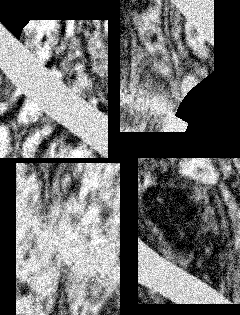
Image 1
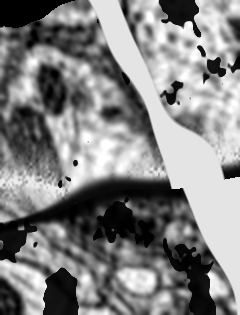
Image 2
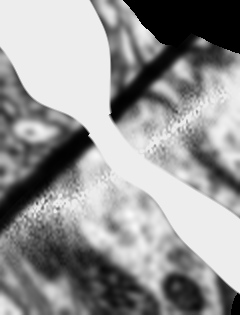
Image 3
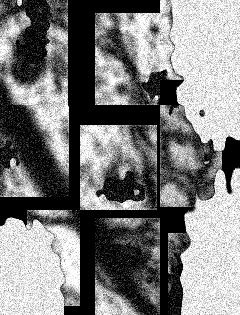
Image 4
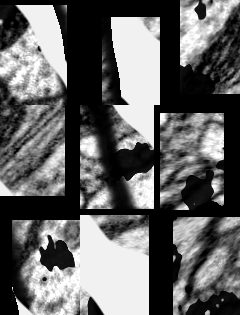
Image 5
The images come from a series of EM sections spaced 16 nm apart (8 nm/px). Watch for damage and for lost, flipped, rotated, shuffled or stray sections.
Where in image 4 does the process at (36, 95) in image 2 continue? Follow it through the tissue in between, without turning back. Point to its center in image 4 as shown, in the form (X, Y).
(34, 93)

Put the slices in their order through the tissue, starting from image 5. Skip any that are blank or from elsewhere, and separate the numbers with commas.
5, 1, 3, 4, 2

